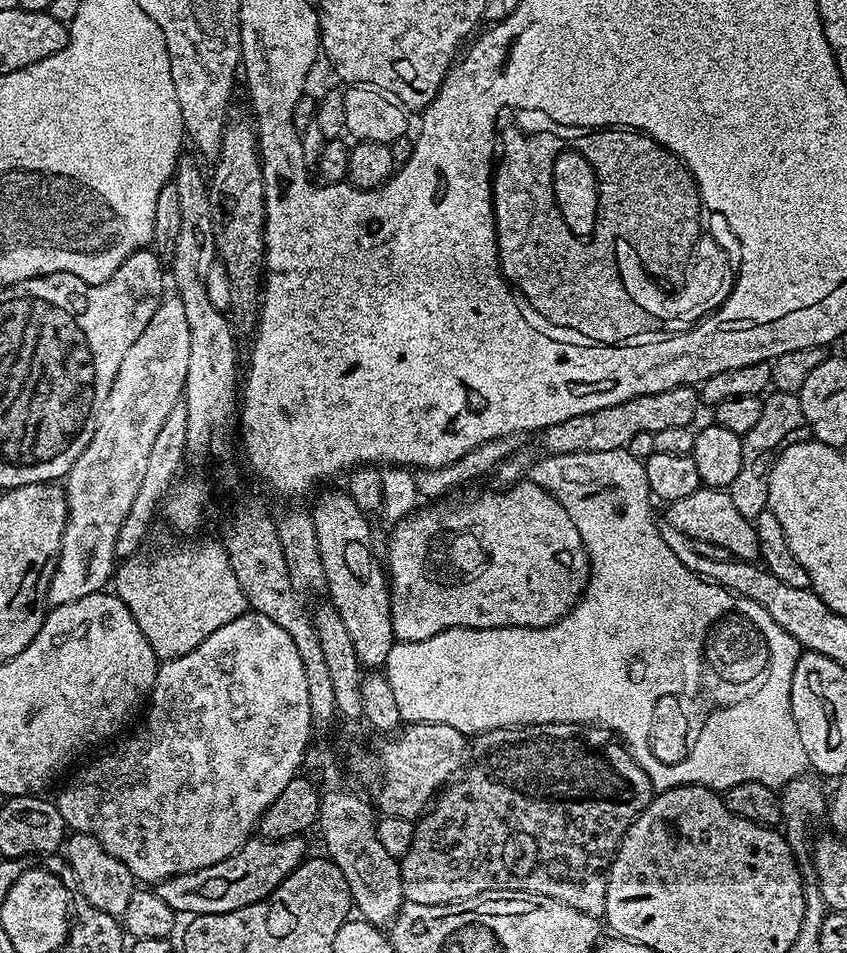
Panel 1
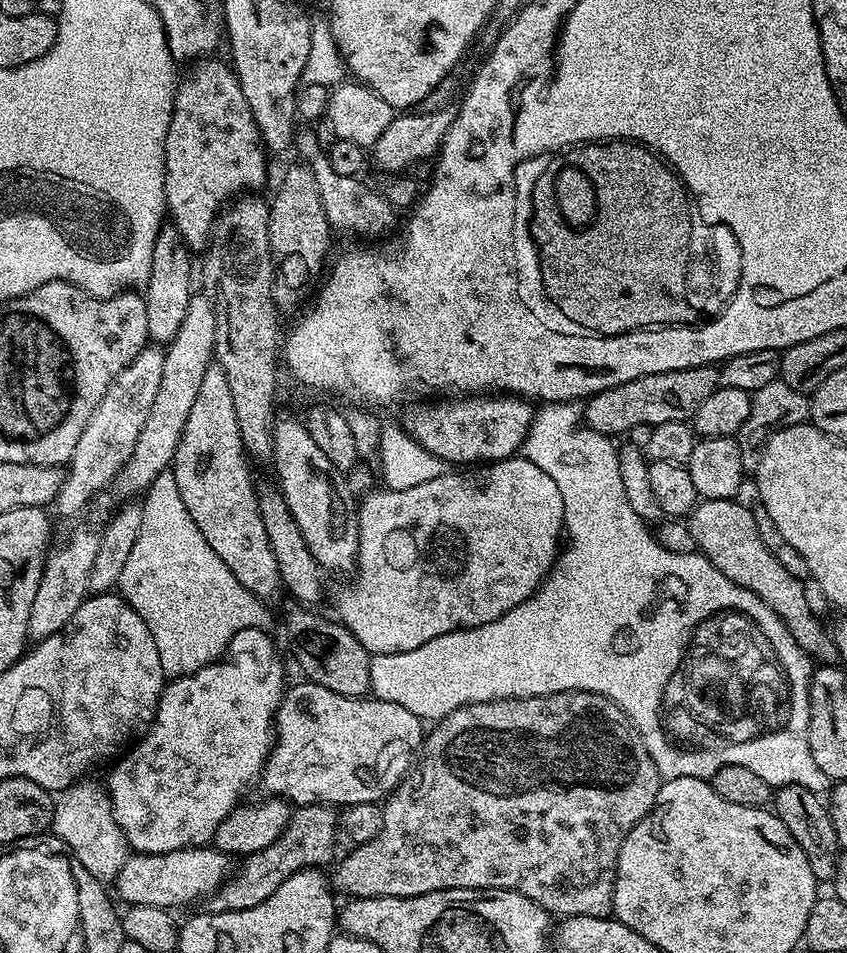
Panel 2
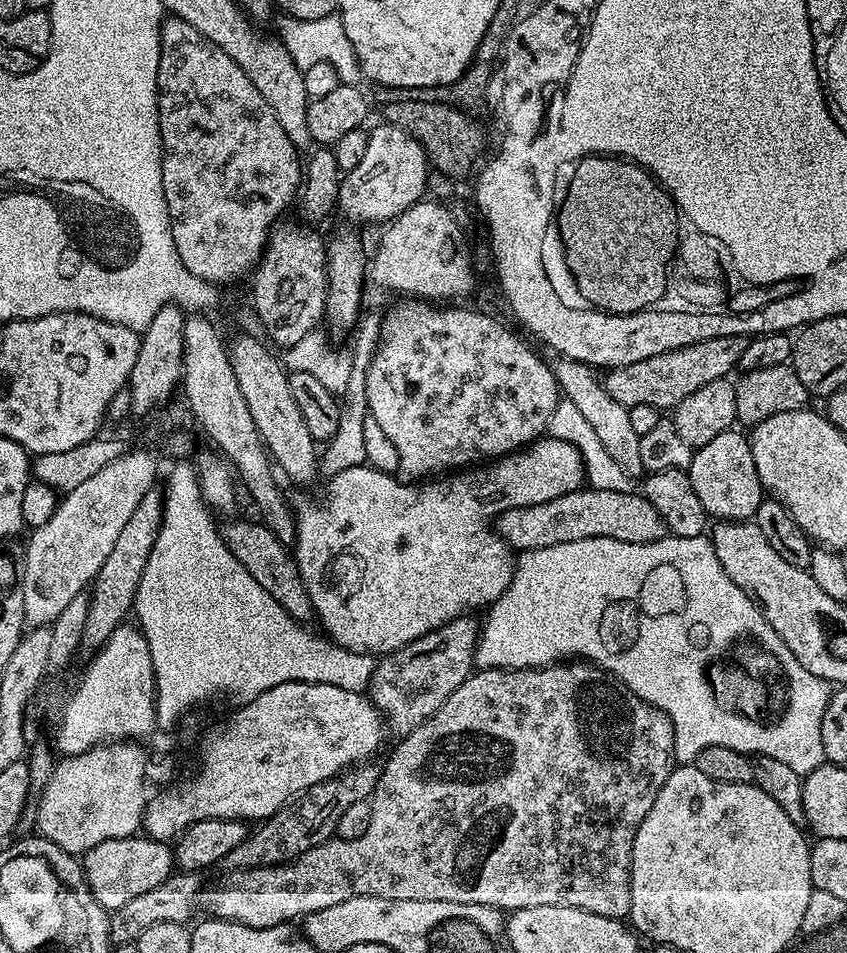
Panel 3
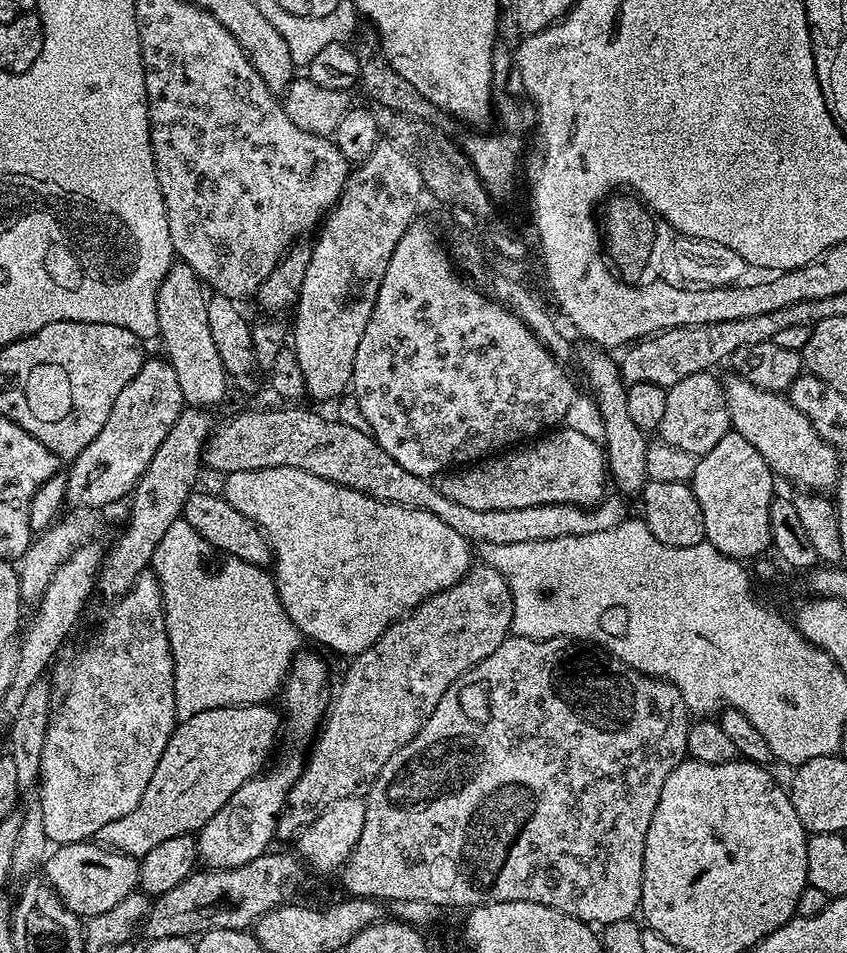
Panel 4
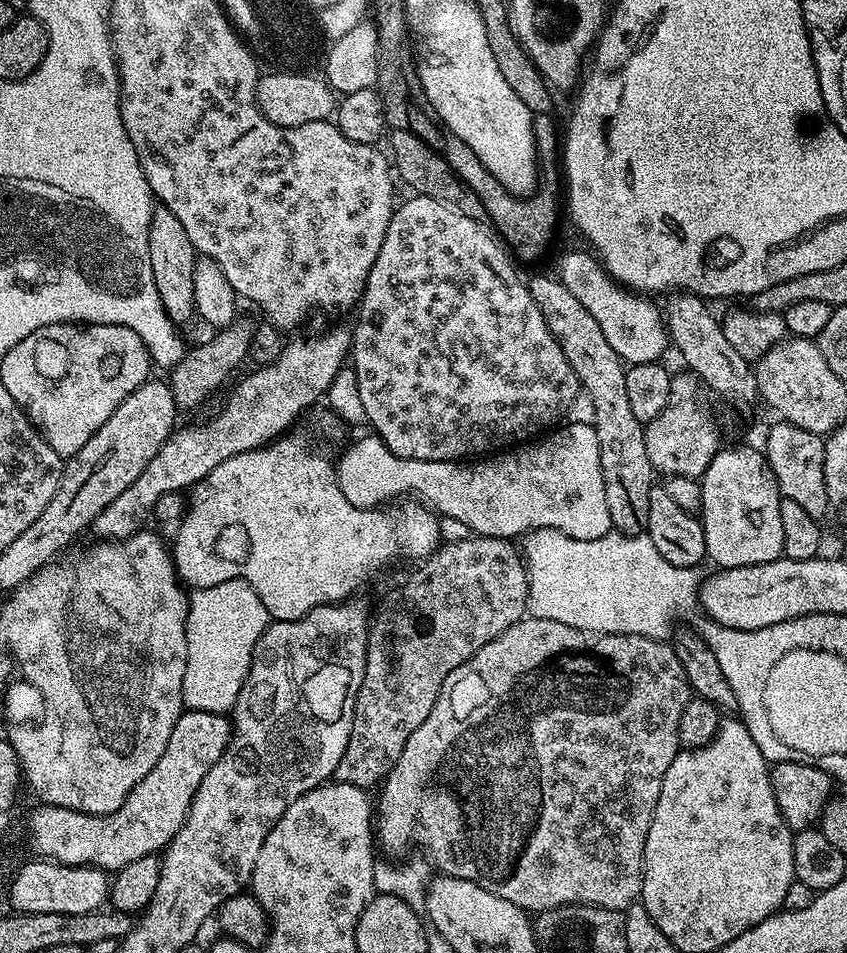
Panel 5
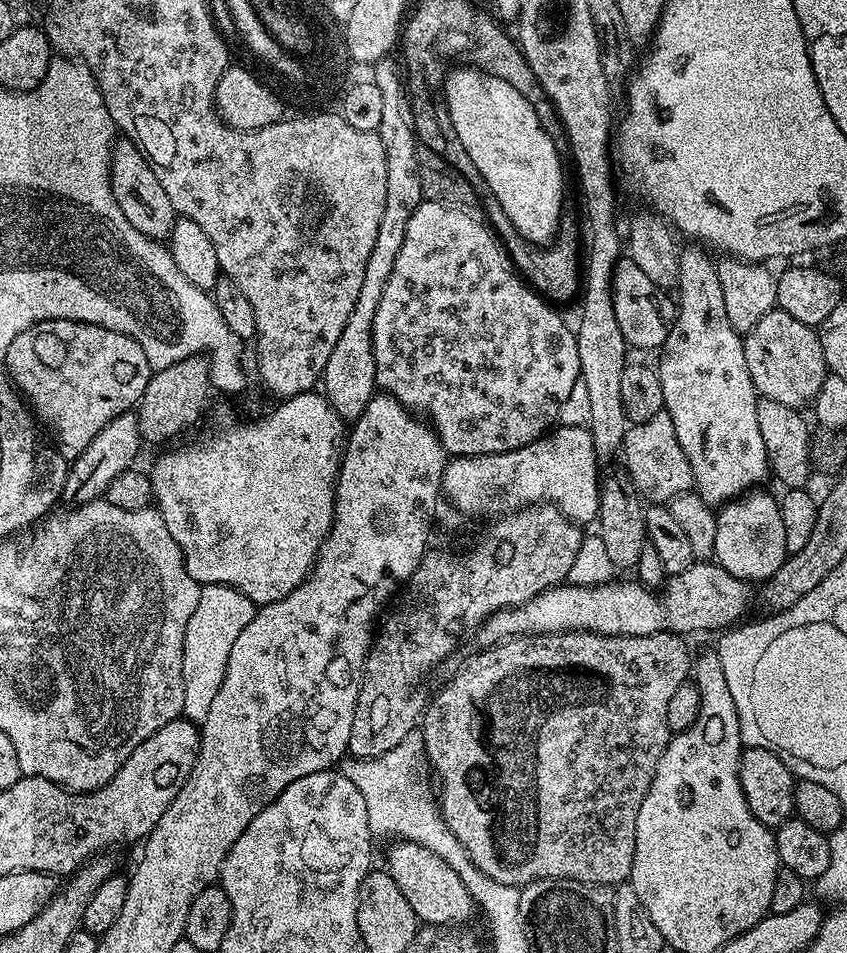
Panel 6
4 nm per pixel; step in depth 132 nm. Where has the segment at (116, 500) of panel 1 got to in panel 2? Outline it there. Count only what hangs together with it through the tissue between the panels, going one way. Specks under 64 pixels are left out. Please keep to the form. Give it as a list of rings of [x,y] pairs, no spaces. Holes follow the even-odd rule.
[[[144,347],[116,375],[114,382],[110,382],[106,394],[102,394],[98,410],[90,414],[90,422],[86,422],[86,430],[82,430],[82,438],[78,438],[78,446],[74,446],[74,454],[66,465],[64,485],[58,497],[58,508],[62,511],[80,512],[103,488],[111,484],[113,487],[120,471],[134,454],[138,434],[142,434],[142,428],[146,426],[158,386],[162,386],[164,355],[159,347]],[[80,528],[72,536],[69,544],[64,544],[60,549],[55,549],[52,555],[44,561],[44,573],[38,586],[38,594],[34,594],[34,606],[30,606],[30,622],[28,635],[33,641],[45,640],[55,632],[60,632],[74,618],[86,597],[89,595],[88,583],[90,582],[90,568],[94,566],[94,558],[98,555],[98,542],[100,532],[87,532]]]

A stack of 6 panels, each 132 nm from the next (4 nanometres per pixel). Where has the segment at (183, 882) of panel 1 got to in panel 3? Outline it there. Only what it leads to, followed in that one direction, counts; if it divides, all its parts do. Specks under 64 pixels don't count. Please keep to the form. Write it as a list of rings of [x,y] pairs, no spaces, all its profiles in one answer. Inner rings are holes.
[[[144,834],[127,836],[126,838],[114,838],[106,842],[100,842],[89,852],[83,853],[84,872],[88,875],[86,887],[92,893],[93,900],[109,910],[115,910],[126,906],[130,898],[138,898],[138,894],[146,894],[146,890],[154,890],[158,882],[166,882],[166,878],[174,871],[174,852],[163,840],[153,840]]]

